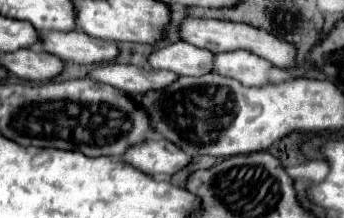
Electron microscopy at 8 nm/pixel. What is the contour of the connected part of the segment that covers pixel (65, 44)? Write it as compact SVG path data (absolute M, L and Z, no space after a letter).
M79 29L41 33L37 45L39 49L57 55L63 61L73 61L83 65L111 61L119 53L117 43L89 37Z

